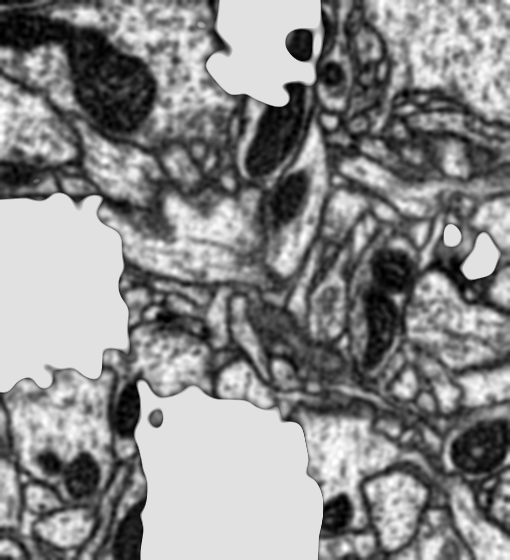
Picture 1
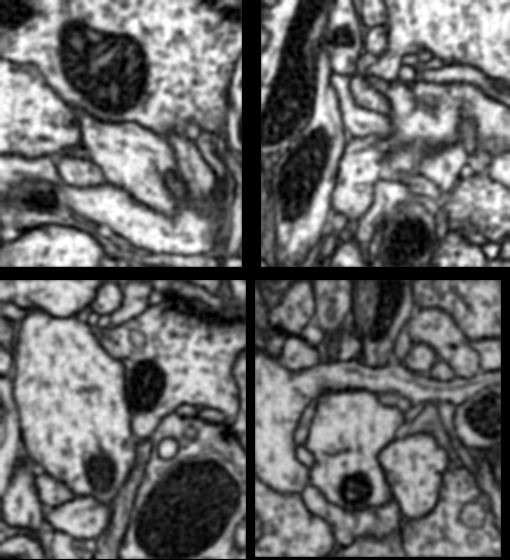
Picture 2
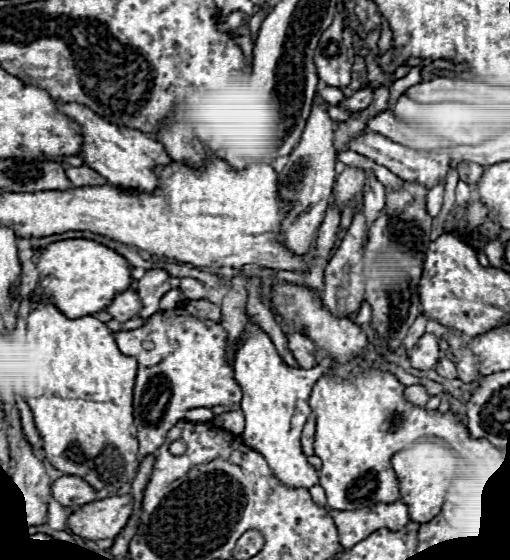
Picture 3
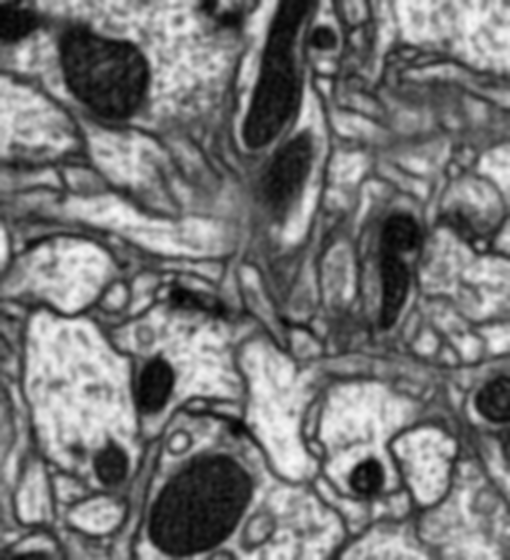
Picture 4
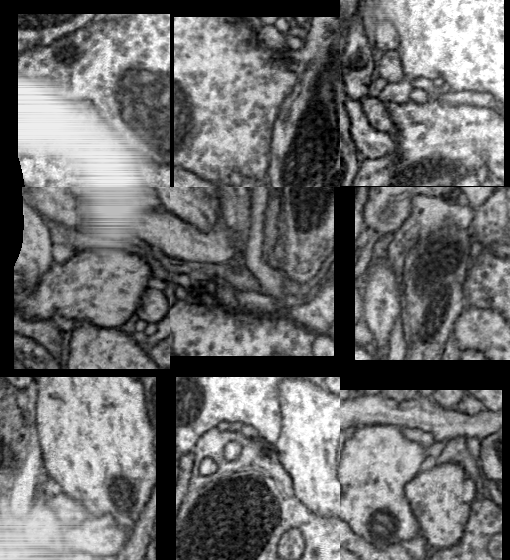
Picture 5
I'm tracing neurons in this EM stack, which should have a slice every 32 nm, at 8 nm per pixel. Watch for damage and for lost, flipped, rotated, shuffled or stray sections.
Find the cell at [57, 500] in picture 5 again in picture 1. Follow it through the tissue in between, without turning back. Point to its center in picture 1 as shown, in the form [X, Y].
[39, 499]

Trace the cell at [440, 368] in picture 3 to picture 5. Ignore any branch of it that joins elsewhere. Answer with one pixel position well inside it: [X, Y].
[470, 405]

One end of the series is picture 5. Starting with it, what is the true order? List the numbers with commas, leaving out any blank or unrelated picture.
5, 2, 4, 1, 3

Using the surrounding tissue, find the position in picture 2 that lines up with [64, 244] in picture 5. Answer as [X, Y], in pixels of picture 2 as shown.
[12, 222]

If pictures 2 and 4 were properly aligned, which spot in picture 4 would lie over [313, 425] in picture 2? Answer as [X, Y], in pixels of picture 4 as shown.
[323, 417]

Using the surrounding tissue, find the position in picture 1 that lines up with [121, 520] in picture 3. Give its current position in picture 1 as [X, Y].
[90, 530]

